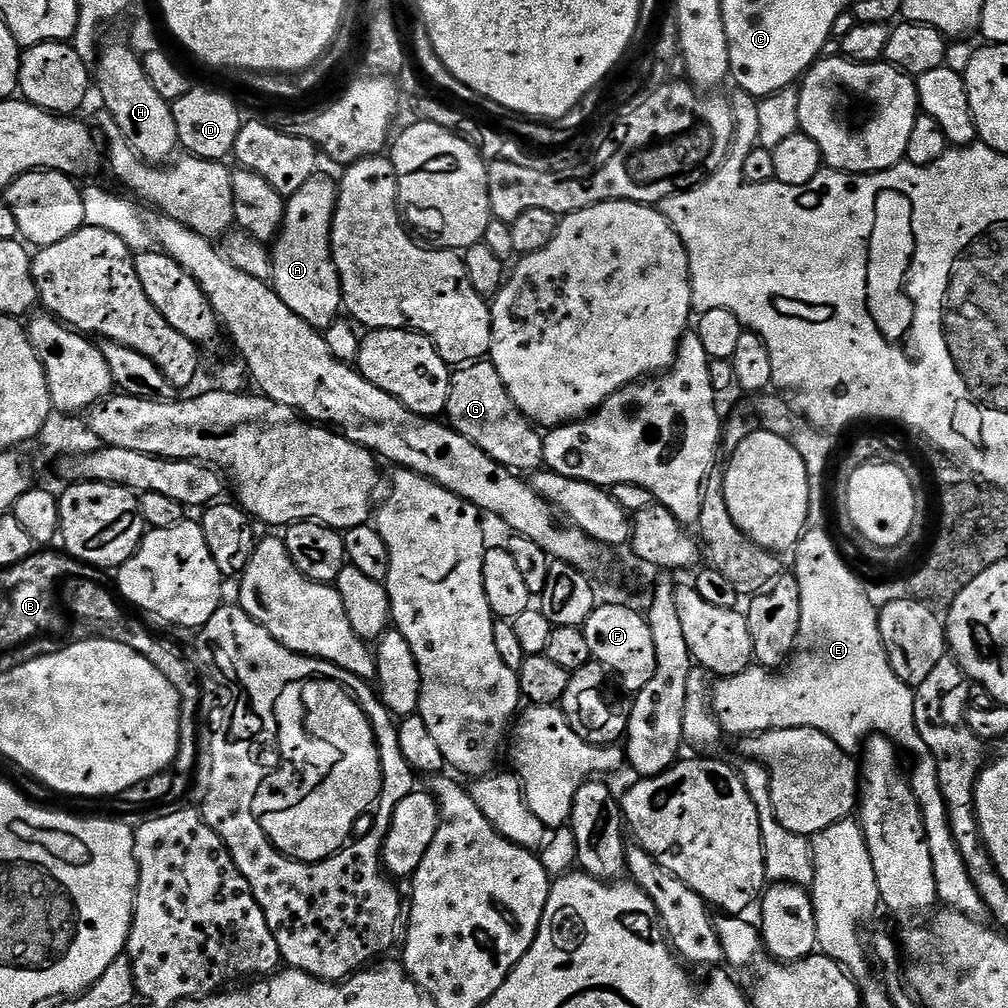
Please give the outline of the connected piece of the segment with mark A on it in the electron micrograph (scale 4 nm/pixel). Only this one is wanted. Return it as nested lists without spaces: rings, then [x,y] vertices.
[[[317,174],[294,195],[287,197],[284,224],[270,248],[273,290],[311,328],[323,330],[341,315],[340,275],[332,261],[332,223],[336,213],[337,181]]]

